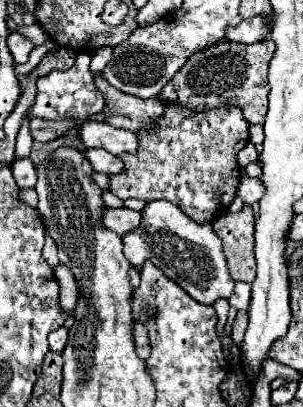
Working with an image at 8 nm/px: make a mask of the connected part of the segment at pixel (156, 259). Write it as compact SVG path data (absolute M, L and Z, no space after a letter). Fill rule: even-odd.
M151 200L141 210L141 224L123 236L123 254L131 266L141 268L147 260L151 260L167 278L175 280L193 300L211 306L217 298L229 298L233 292L233 278L225 268L223 242L215 236L211 224L197 224L189 216L185 216L175 204L167 200Z

